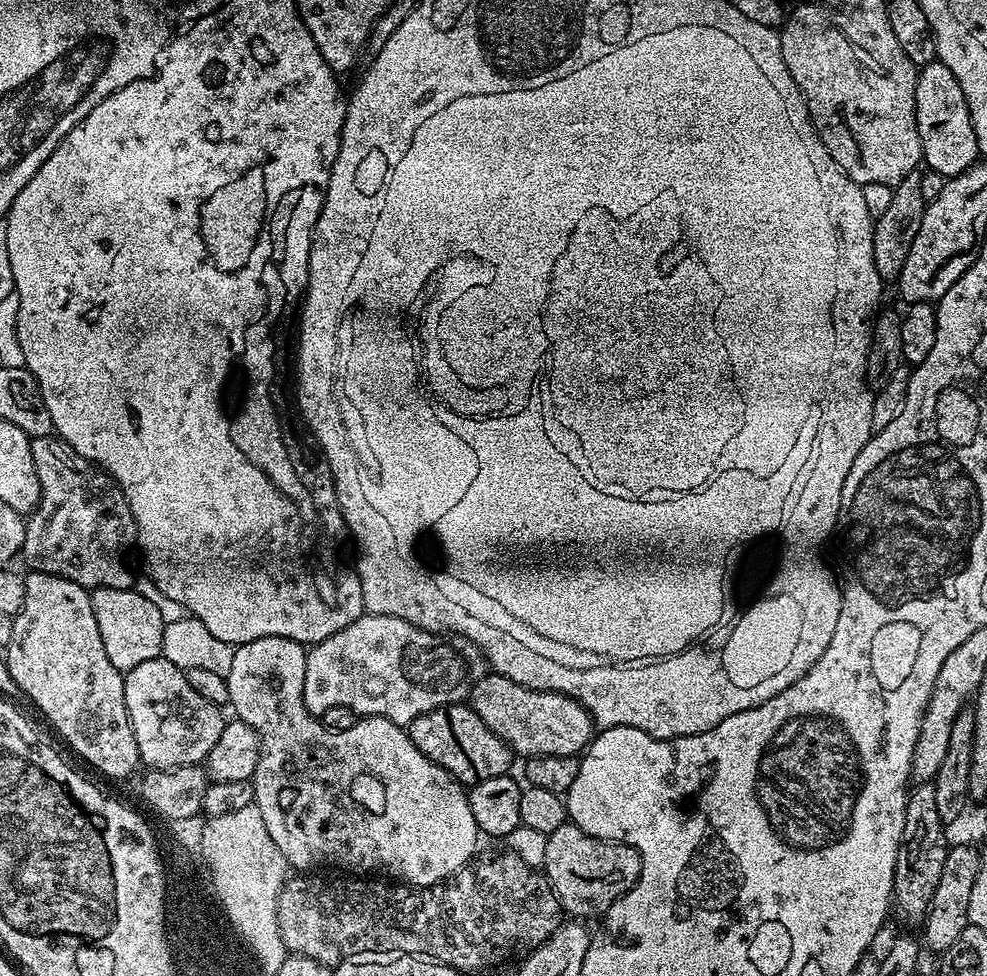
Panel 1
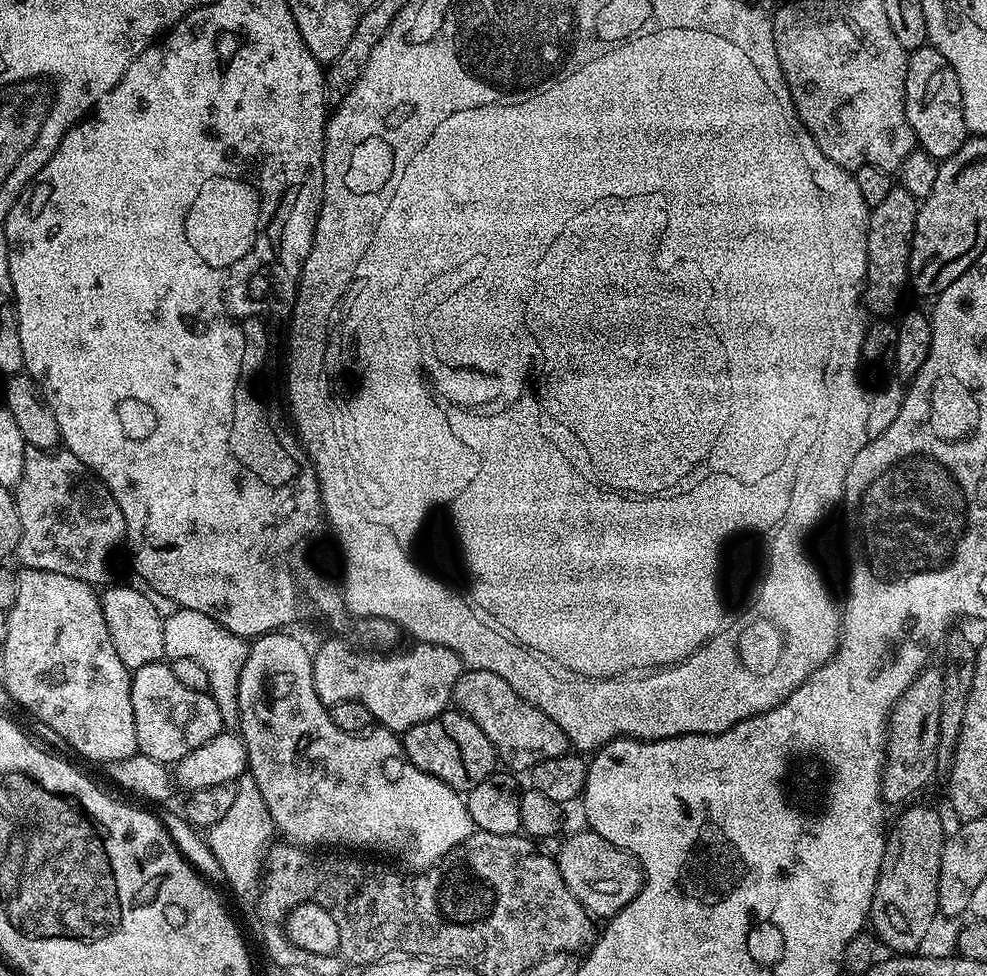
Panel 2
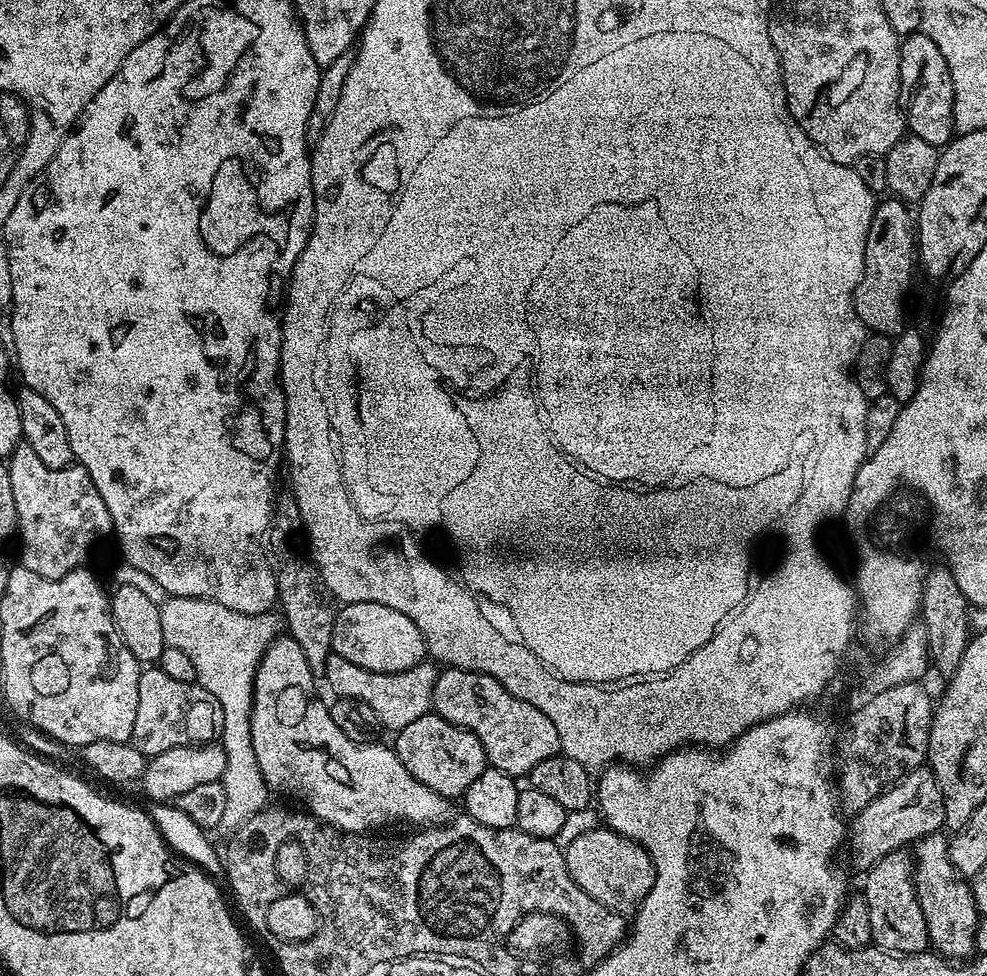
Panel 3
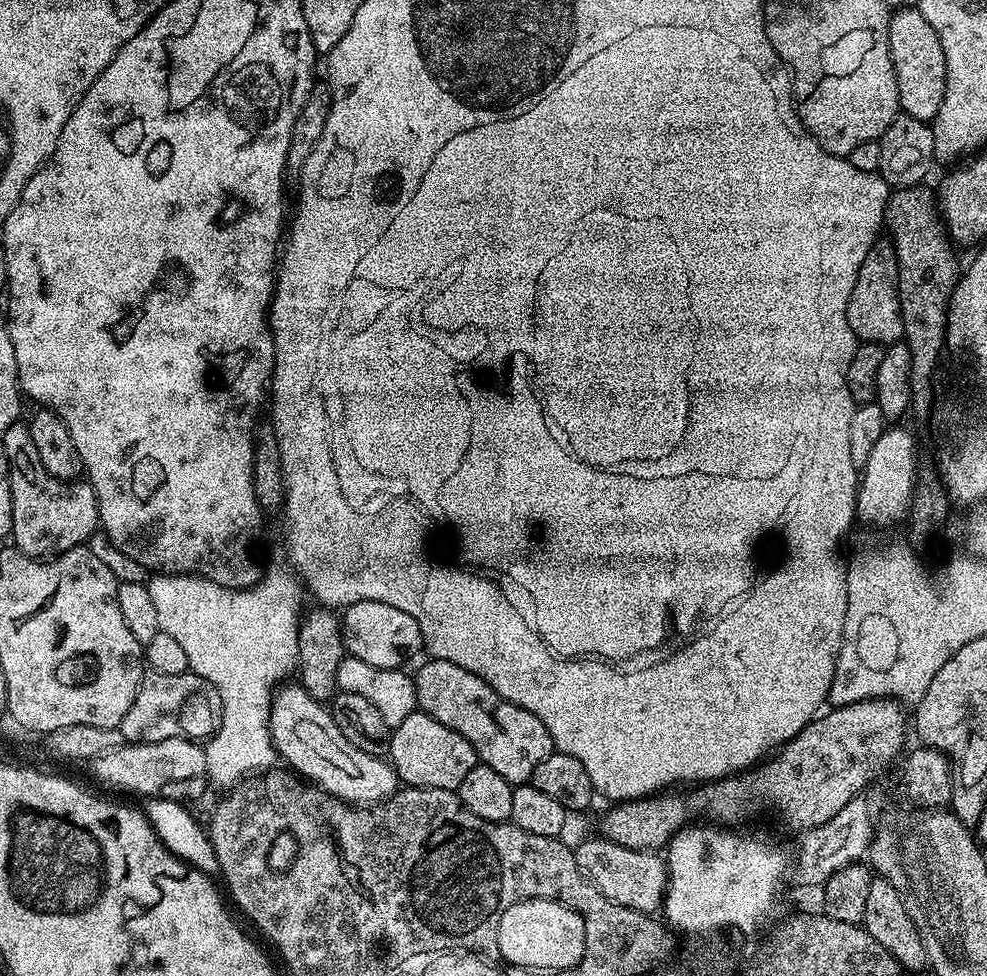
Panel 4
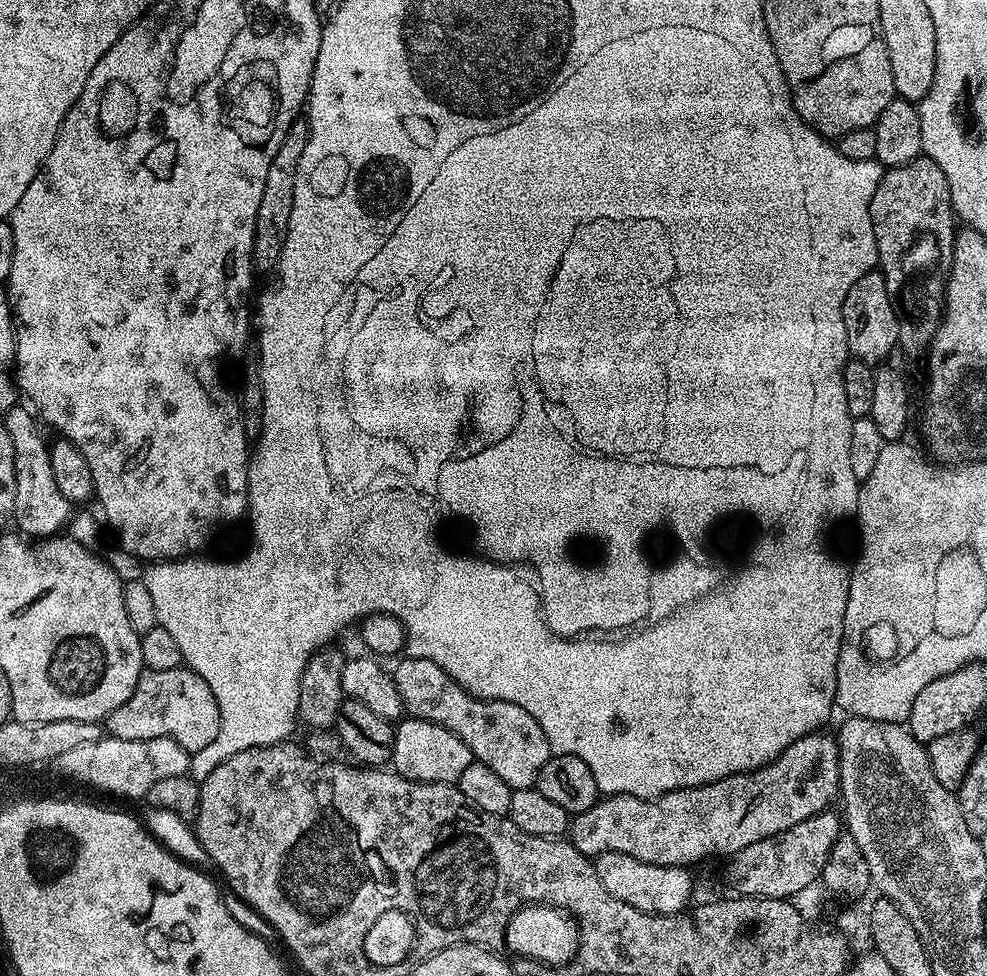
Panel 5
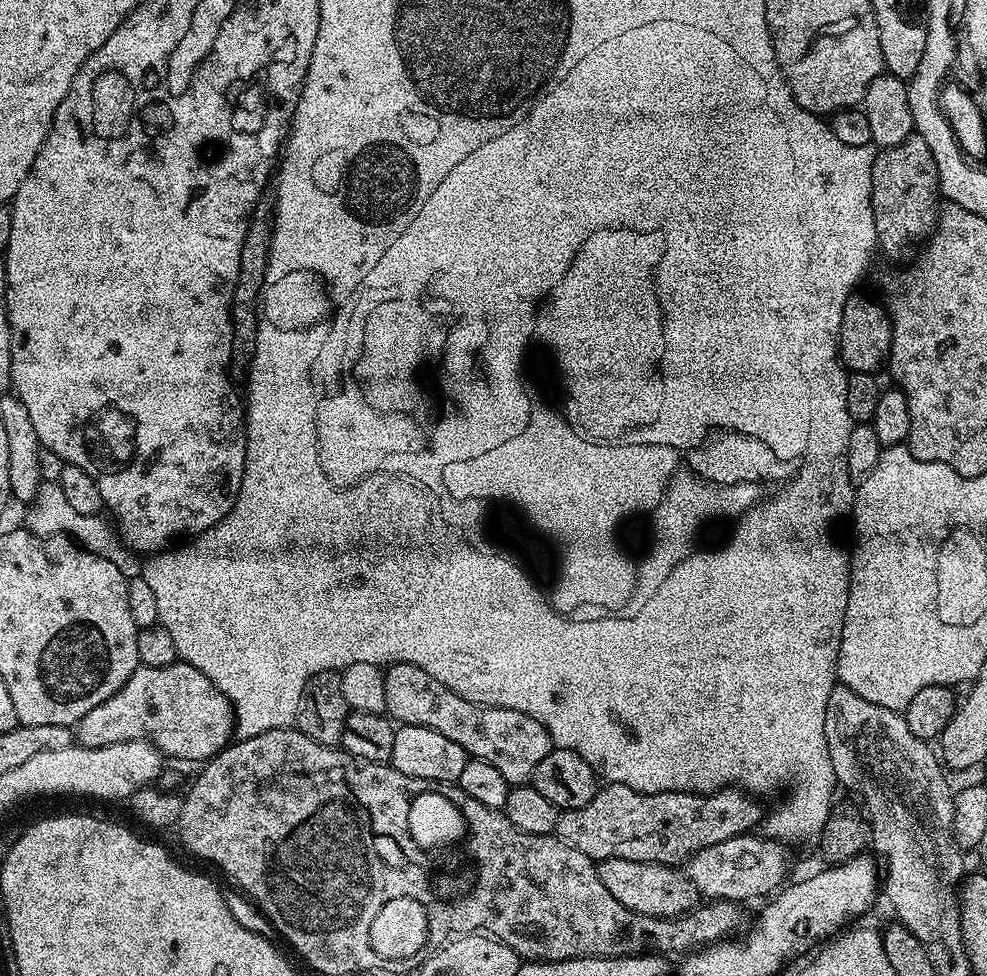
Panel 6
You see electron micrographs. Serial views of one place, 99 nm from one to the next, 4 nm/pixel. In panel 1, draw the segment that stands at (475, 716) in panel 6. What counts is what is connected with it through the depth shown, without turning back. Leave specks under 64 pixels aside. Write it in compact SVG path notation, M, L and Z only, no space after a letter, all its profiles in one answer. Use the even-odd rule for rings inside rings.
M481 675L472 685L467 703L490 731L508 743L517 757L576 756L594 739L592 715L577 700L561 692L535 692L505 676Z

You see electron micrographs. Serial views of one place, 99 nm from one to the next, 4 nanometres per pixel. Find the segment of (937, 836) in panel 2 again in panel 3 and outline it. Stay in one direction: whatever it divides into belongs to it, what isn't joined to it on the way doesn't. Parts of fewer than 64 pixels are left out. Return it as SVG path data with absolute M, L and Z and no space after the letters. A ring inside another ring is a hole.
M907 851L891 852L867 869L862 898L870 906L870 930L872 939L885 952L899 952L909 956L915 952L927 952L930 945L926 918L922 918L922 906L918 904L916 882L910 867Z

